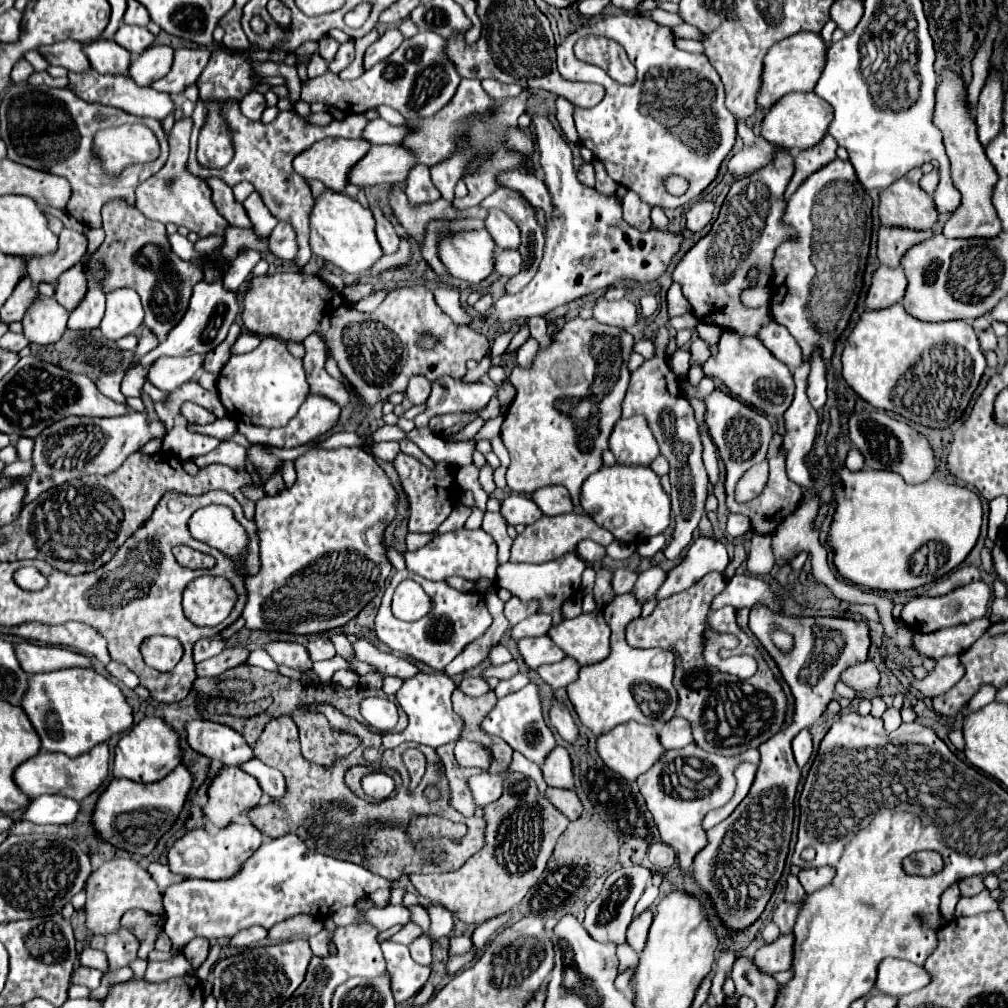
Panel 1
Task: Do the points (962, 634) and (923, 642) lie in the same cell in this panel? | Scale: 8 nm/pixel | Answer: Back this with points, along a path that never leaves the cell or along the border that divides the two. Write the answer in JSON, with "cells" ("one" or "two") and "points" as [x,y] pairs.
{"cells":"one","points":[[942,638]]}

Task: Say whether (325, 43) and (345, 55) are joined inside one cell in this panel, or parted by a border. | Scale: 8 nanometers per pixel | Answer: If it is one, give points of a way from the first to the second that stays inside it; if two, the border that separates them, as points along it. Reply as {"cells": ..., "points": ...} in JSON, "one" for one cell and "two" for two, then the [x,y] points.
{"cells":"two","points":[[329,63],[332,63],[335,60],[336,54],[338,53],[339,47],[341,45]]}

